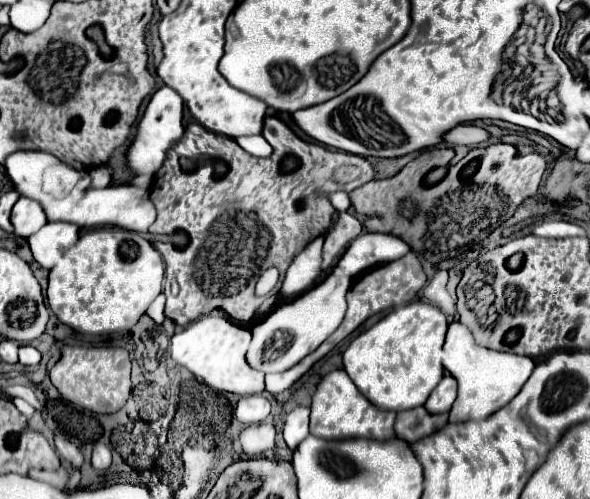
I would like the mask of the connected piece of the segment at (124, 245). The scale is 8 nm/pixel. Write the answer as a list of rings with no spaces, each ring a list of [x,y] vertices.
[[[122,228],[88,230],[50,270],[48,304],[58,320],[80,334],[112,334],[132,328],[162,292],[164,260],[138,232]]]

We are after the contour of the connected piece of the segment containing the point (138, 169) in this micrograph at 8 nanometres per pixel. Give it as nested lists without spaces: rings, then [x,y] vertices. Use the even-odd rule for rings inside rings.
[[[162,86],[160,90],[154,92],[154,96],[150,98],[142,120],[138,122],[138,130],[134,136],[134,142],[130,144],[128,152],[126,152],[126,166],[132,174],[140,176],[140,174],[156,174],[158,168],[164,164],[166,152],[170,150],[172,144],[176,144],[182,138],[184,126],[182,126],[182,110],[184,110],[184,102],[180,98],[178,92],[174,92],[168,86]]]

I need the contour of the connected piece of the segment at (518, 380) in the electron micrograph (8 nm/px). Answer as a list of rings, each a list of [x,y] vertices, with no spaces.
[[[452,322],[448,326],[444,342],[444,368],[458,382],[458,398],[452,404],[450,422],[464,422],[464,420],[488,418],[490,414],[506,406],[520,392],[528,376],[532,374],[534,360],[512,352],[496,352],[490,348],[482,348],[474,344],[474,338],[464,324]]]

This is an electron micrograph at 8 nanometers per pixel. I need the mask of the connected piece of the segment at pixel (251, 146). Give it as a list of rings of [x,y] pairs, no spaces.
[[[242,136],[242,138],[236,138],[236,142],[252,156],[258,156],[258,158],[268,156],[268,142],[264,140],[264,136]]]

